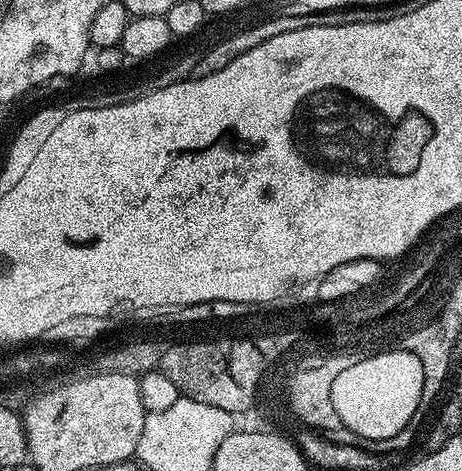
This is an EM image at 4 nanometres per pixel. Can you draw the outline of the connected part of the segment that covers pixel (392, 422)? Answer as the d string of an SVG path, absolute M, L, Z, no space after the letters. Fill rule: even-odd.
M385 352L342 367L331 386L331 402L343 426L352 430L357 438L389 441L410 427L424 397L424 372L420 360L414 352Z

